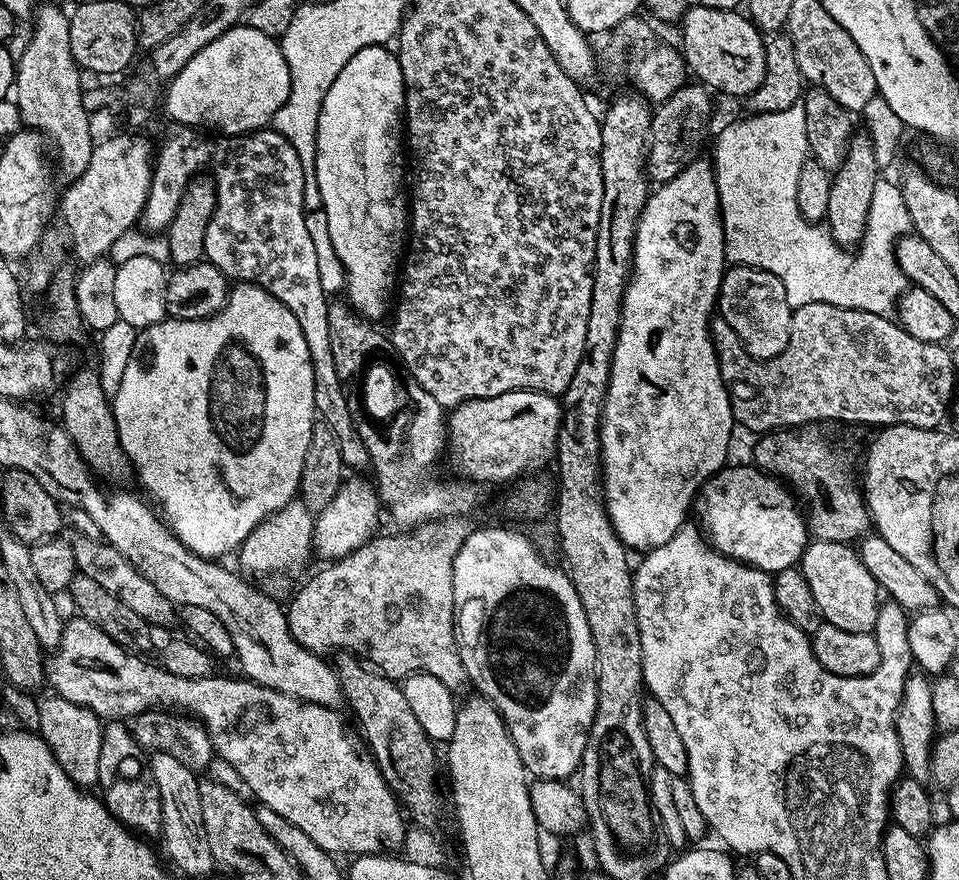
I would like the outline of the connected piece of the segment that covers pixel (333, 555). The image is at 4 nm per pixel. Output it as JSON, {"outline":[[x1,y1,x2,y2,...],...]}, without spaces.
{"outline":[[345,479,338,492,330,498,328,505,315,517,316,528,312,531,315,555,320,555,321,561,324,562,349,556,354,549,361,548,377,531,375,528,380,520,380,512,382,516,380,494,371,479]]}

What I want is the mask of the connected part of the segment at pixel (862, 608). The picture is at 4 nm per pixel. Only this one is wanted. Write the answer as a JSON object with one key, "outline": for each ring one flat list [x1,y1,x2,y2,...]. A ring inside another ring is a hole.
{"outline":[[813,539,804,550,804,557,799,562,800,573,810,586,810,594,816,603,816,611,827,623,841,627,842,630,872,632,882,603,882,589,860,561,857,549,848,542,830,542]]}

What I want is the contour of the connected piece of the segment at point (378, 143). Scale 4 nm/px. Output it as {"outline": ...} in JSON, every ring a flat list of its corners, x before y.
{"outline":[[383,44,366,46,342,66,342,71,338,73,338,78,330,82,330,90,326,90,322,110,318,114,318,134,316,135,316,174,315,180,318,182,321,209,324,210,327,218,327,230,330,234,330,240,337,255,340,265,344,271,344,278,348,280,347,301,351,307,365,319,376,322,376,319,382,317,387,308,390,296,394,294,394,287,397,285,400,274,400,267,406,248,406,237,408,234,408,225,410,218,408,215,408,204,401,196,402,194,402,176,405,177,402,170,402,154,404,155,404,127,406,124,406,113,404,111,404,79,402,78,402,66,400,65,399,55,395,51,387,52,389,49]]}

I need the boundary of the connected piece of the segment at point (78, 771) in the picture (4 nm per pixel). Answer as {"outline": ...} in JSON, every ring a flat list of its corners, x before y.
{"outline":[[48,694,45,700,41,699,39,706,38,734,48,743,62,770,66,770,68,779,85,790,91,789,91,784,95,785,100,779,98,758,102,754,104,733,101,717,95,716,86,706,78,706,55,694]]}

